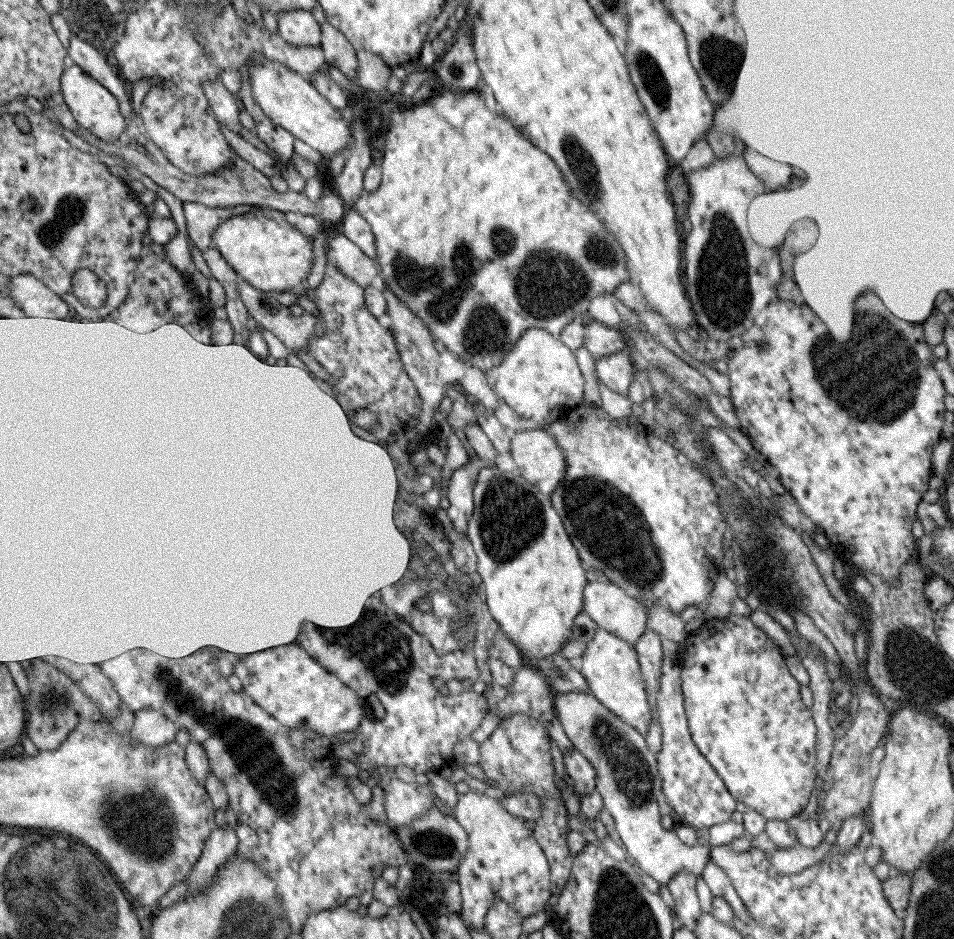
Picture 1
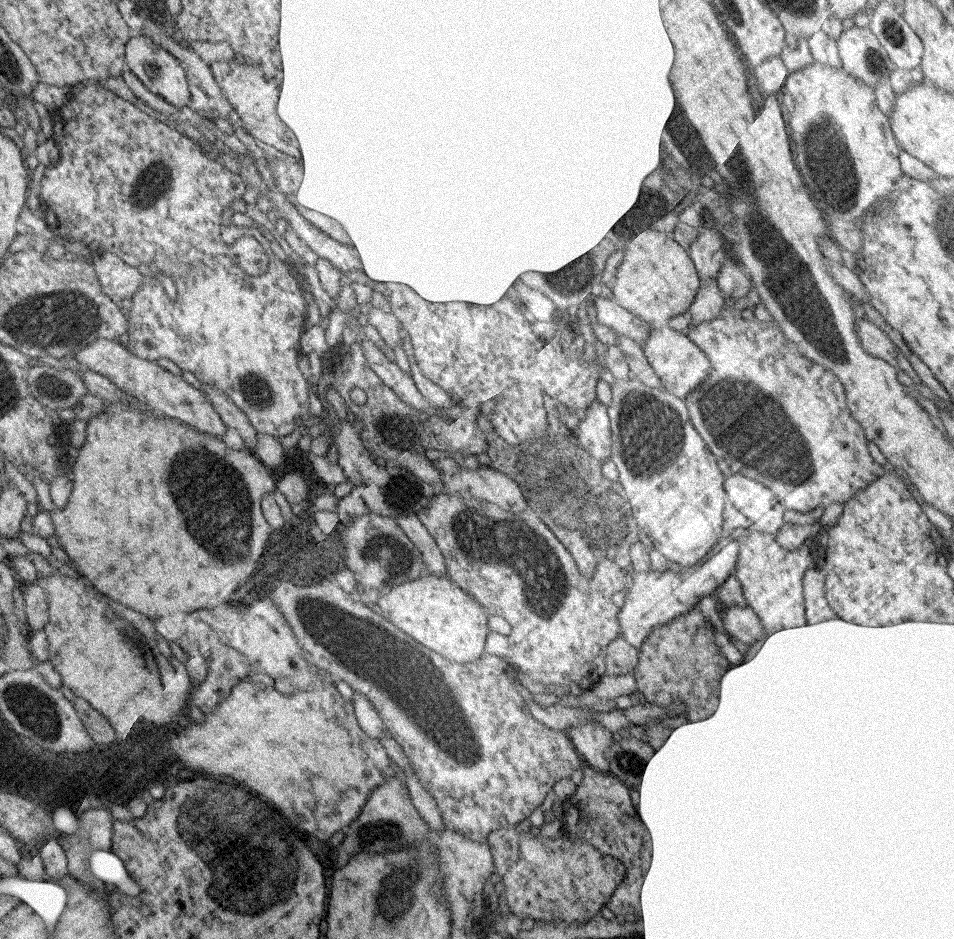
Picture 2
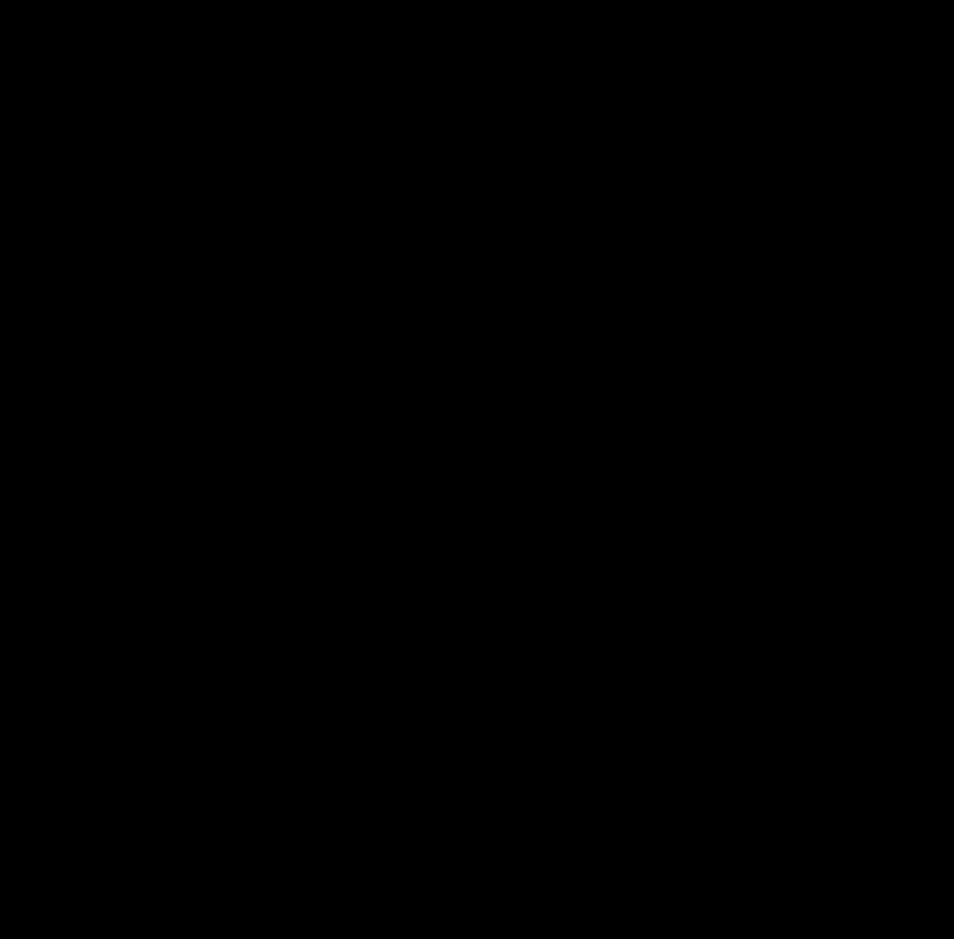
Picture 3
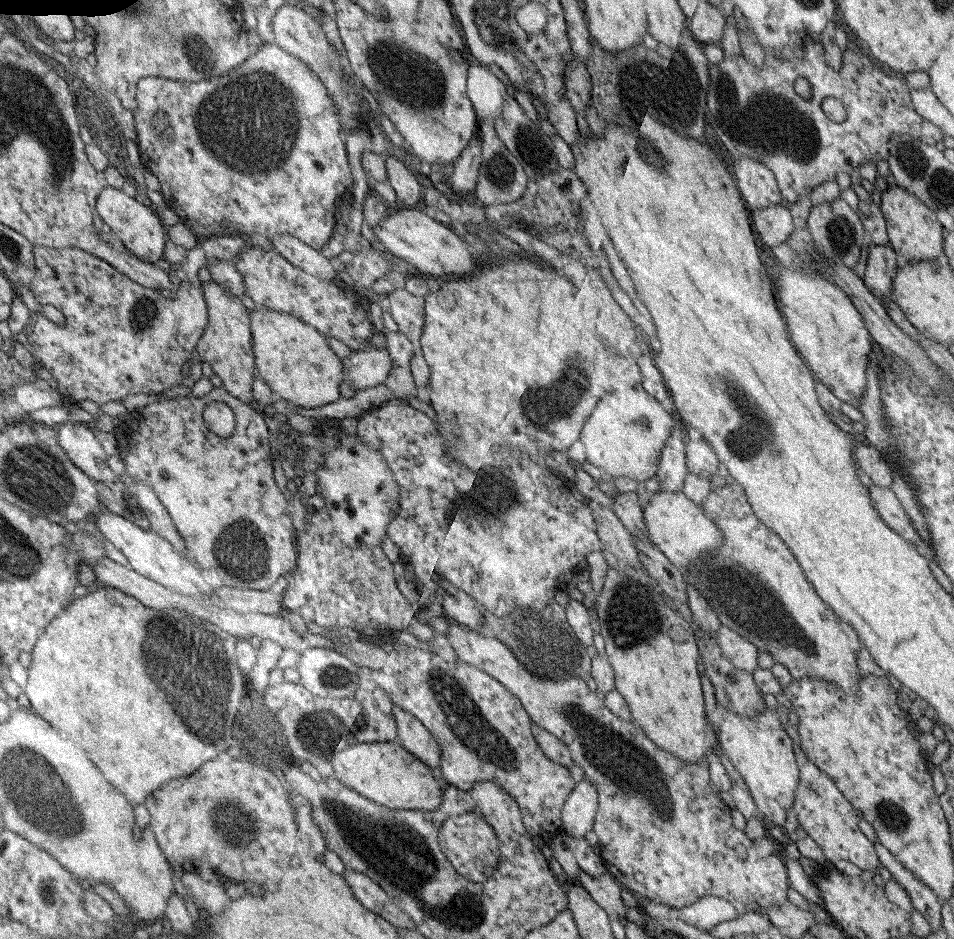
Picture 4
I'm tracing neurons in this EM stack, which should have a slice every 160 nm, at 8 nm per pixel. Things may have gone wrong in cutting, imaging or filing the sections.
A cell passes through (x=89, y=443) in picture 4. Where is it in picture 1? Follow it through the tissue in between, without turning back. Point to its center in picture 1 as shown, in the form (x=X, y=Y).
(x=39, y=302)

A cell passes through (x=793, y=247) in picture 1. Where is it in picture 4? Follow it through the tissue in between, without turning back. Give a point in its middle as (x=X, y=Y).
(x=936, y=300)

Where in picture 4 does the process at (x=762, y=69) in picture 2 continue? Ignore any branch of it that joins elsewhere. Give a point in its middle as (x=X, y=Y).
(x=775, y=224)

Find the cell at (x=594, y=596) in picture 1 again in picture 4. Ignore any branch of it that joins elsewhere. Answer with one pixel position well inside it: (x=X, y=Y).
(x=743, y=654)

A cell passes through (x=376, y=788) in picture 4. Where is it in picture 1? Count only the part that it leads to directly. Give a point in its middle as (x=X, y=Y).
(x=284, y=680)

